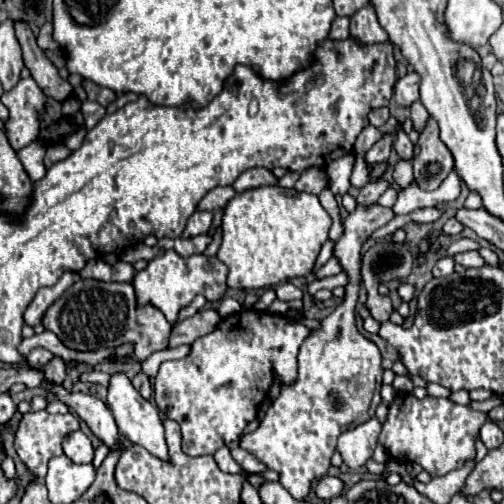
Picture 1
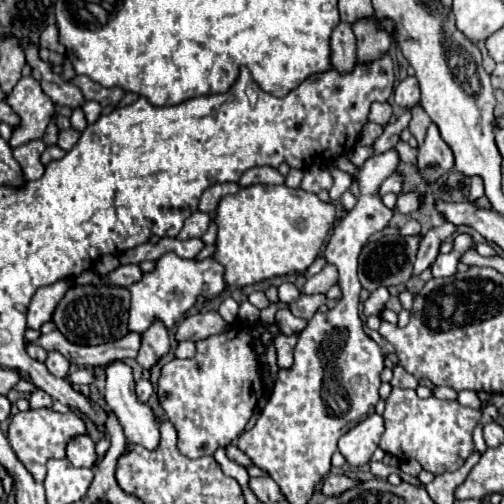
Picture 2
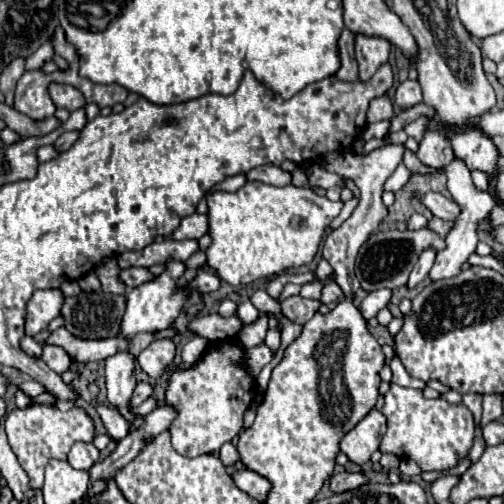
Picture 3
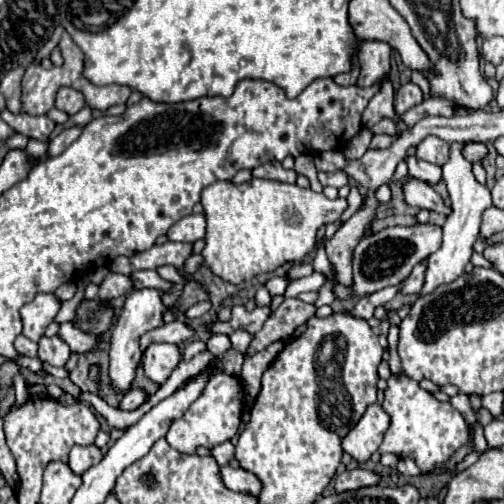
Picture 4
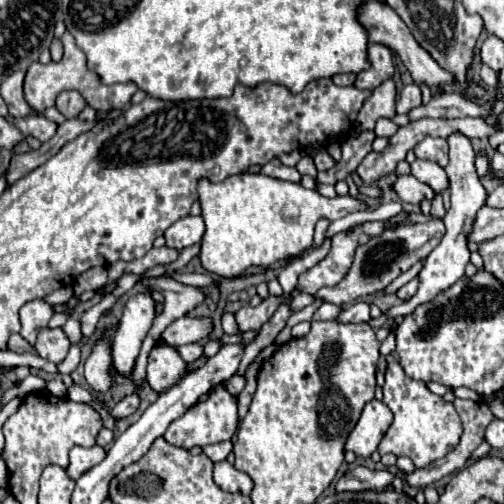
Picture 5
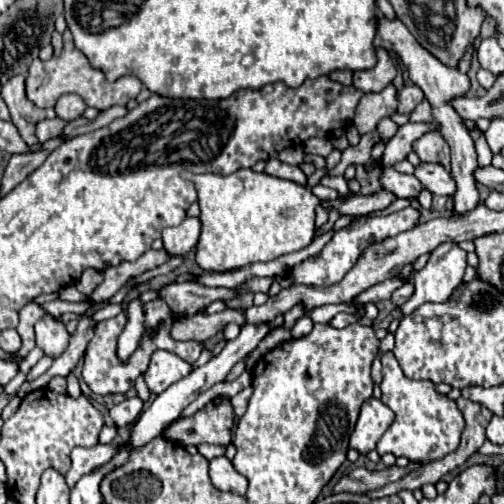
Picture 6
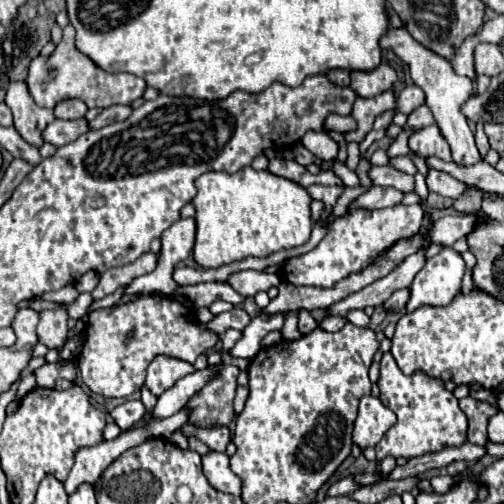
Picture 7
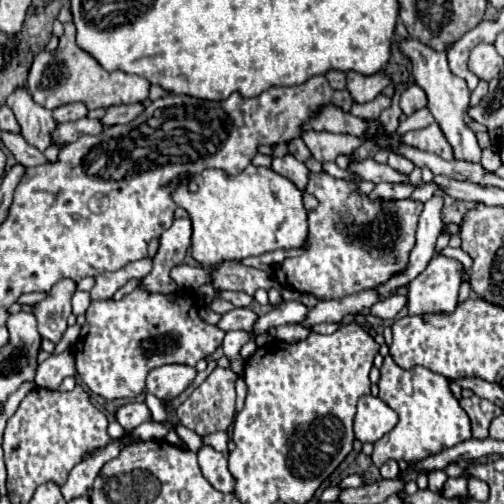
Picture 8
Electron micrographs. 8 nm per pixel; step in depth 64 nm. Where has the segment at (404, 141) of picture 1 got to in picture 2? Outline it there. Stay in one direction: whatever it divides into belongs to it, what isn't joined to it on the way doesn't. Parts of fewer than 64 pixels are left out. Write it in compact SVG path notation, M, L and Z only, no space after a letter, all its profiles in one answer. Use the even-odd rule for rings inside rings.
M398 142L396 150L400 152L400 160L406 164L416 164L416 150L410 148L406 142Z

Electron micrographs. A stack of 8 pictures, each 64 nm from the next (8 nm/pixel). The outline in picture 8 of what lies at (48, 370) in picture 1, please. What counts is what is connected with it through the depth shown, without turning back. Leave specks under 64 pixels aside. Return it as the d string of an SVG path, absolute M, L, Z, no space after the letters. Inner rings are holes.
M60 280L52 286L48 296L32 306L32 314L38 320L38 332L42 338L60 342L64 330L66 330L66 320L70 316L70 300L76 292L76 282L74 280Z

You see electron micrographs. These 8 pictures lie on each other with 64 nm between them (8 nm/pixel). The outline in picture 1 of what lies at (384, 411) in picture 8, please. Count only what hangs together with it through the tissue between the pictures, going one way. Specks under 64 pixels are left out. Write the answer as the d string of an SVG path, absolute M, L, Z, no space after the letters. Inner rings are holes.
M376 416L352 430L342 432L338 438L338 452L342 454L344 464L348 464L348 468L352 470L364 466L372 458L380 432L382 424L378 422Z

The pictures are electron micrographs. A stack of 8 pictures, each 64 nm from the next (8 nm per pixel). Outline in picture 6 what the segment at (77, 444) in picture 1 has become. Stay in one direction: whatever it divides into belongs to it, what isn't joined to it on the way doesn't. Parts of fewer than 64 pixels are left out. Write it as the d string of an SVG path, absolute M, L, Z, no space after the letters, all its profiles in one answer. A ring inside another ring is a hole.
M96 444L92 448L74 448L72 450L72 468L66 474L66 482L72 488L82 476L92 474L100 466L112 460L118 452L118 444Z

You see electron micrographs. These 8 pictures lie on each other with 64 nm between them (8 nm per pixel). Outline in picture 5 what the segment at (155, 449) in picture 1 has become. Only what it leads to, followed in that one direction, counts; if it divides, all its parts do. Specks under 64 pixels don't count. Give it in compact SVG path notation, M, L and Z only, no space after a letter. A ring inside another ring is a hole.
M136 294L126 302L116 338L112 342L114 368L120 374L130 376L140 352L140 344L148 334L154 318L156 318L156 310L150 294Z

